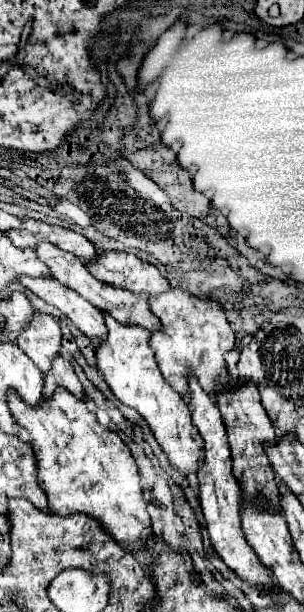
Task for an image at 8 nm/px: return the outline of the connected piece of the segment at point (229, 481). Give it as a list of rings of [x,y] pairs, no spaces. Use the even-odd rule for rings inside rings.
[[[190,377],[190,407],[192,407],[192,423],[198,429],[198,433],[204,439],[204,459],[202,459],[202,469],[198,471],[198,487],[200,487],[200,507],[208,523],[208,533],[210,541],[216,549],[216,553],[222,557],[222,561],[238,573],[248,583],[256,583],[262,587],[274,585],[270,579],[270,571],[260,563],[256,557],[254,549],[246,543],[244,533],[240,529],[240,485],[236,477],[232,475],[232,457],[230,457],[230,447],[228,447],[228,433],[226,433],[226,423],[220,417],[220,411],[214,403],[214,399],[206,393],[202,393],[202,387],[194,377]]]

